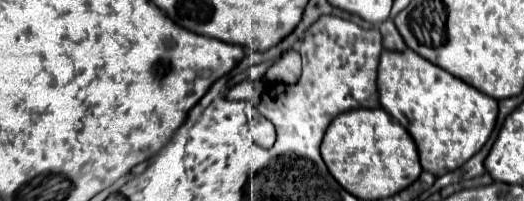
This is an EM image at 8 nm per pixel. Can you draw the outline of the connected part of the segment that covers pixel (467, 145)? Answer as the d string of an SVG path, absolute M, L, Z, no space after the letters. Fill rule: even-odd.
M411 49L403 53L383 51L377 87L381 107L391 113L415 139L421 167L433 175L445 175L471 159L489 139L497 121L497 101L433 65Z

